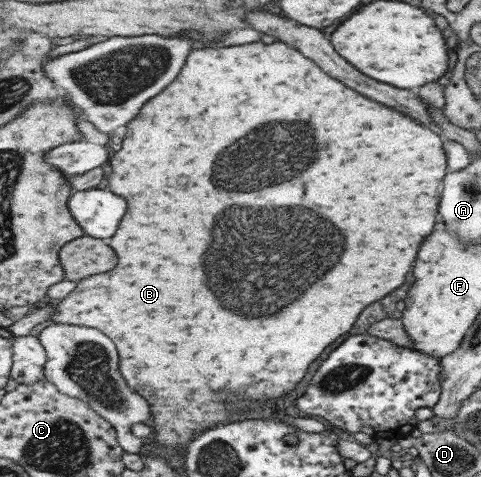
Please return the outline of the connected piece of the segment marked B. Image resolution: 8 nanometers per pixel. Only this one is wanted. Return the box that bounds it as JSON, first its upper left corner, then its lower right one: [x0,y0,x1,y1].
[51,40,445,451]

